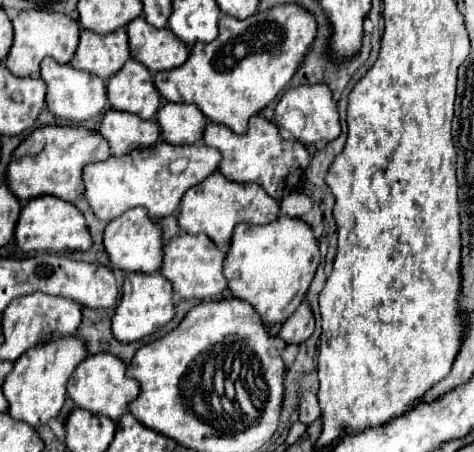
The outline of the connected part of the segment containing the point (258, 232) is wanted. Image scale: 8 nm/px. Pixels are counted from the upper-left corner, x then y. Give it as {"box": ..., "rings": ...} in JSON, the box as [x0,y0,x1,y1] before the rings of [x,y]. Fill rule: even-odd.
{"box":[224,216,320,328],"rings":[[[280,216],[266,226],[238,224],[224,262],[224,276],[234,298],[246,300],[260,314],[266,328],[284,324],[300,306],[320,264],[312,228],[300,218]]]}

